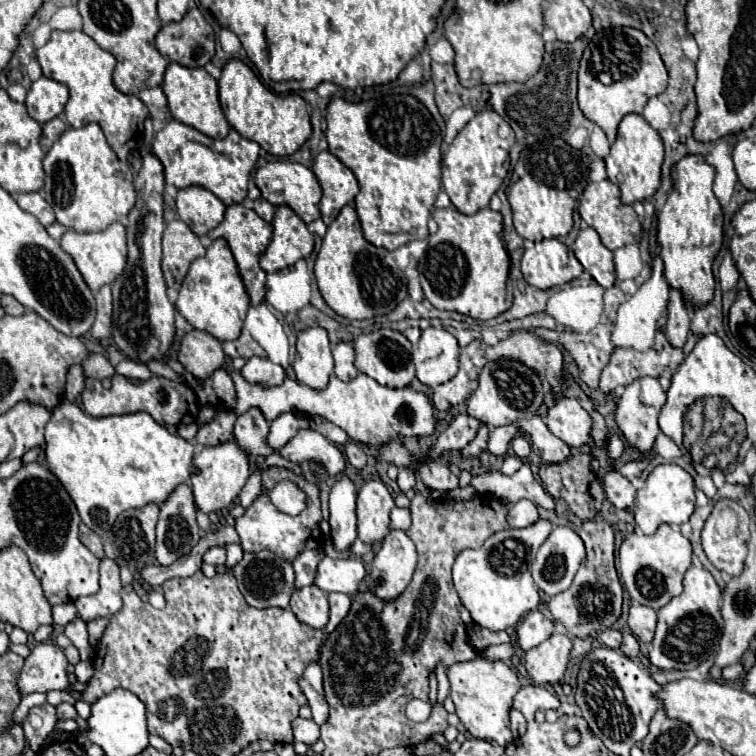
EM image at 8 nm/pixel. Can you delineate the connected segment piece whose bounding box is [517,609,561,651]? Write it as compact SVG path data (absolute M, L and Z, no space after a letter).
M535 609L535 611L527 613L525 619L521 621L521 625L517 627L517 641L519 641L521 649L527 651L527 649L543 643L547 637L551 637L559 629L561 627L555 625L555 621L551 621L549 615Z

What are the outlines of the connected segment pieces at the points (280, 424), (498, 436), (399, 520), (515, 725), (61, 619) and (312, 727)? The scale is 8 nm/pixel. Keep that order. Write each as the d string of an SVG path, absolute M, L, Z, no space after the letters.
M295 413L279 415L275 421L271 421L271 431L269 431L269 437L267 437L269 447L273 451L279 451L303 427L309 427L309 419L307 417L295 415Z
M513 423L505 427L497 427L489 437L489 451L493 455L505 455L507 443L513 439Z
M395 507L395 509L391 511L391 529L401 529L401 531L405 531L409 525L411 525L411 513L409 513L409 509Z
M514 708L510 711L510 729L513 739L521 737L527 730L527 722L523 714Z
M63 603L63 605L55 605L53 607L53 623L65 627L69 621L73 621L77 617L77 609L73 603Z
M297 717L293 721L293 733L295 733L295 741L303 741L305 745L311 747L319 739L319 725L313 719Z

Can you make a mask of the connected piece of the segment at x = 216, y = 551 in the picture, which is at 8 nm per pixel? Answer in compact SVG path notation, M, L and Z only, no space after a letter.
M213 547L213 549L209 549L205 555L203 555L203 561L205 563L209 563L209 565L223 565L225 563L225 549L221 549L221 547Z

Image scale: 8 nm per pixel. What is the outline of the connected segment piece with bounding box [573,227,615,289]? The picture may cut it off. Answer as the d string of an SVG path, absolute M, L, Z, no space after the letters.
M591 227L583 229L573 245L573 251L583 269L589 271L599 285L603 285L605 289L613 287L615 283L613 253L601 243L601 237L597 235L595 229Z

